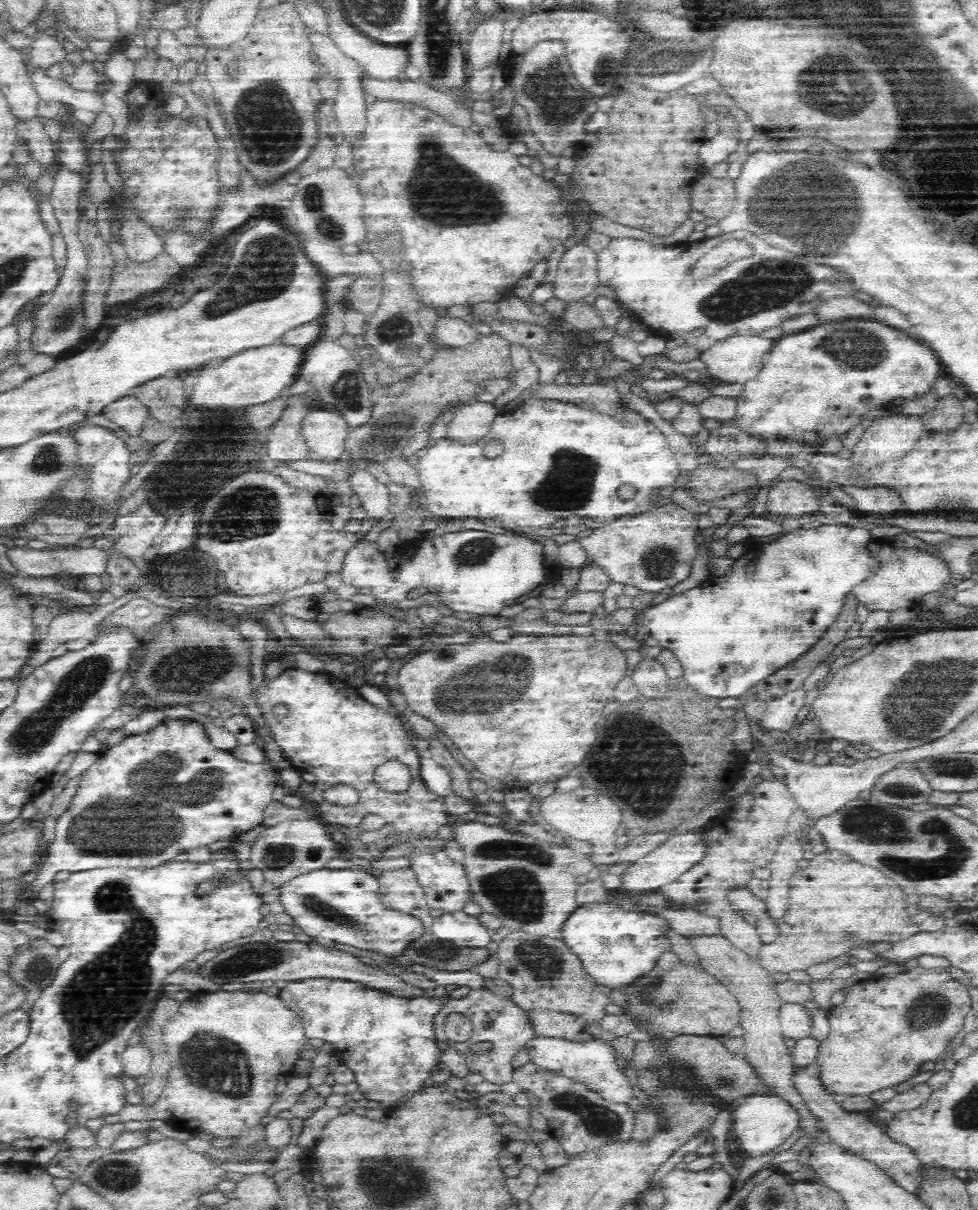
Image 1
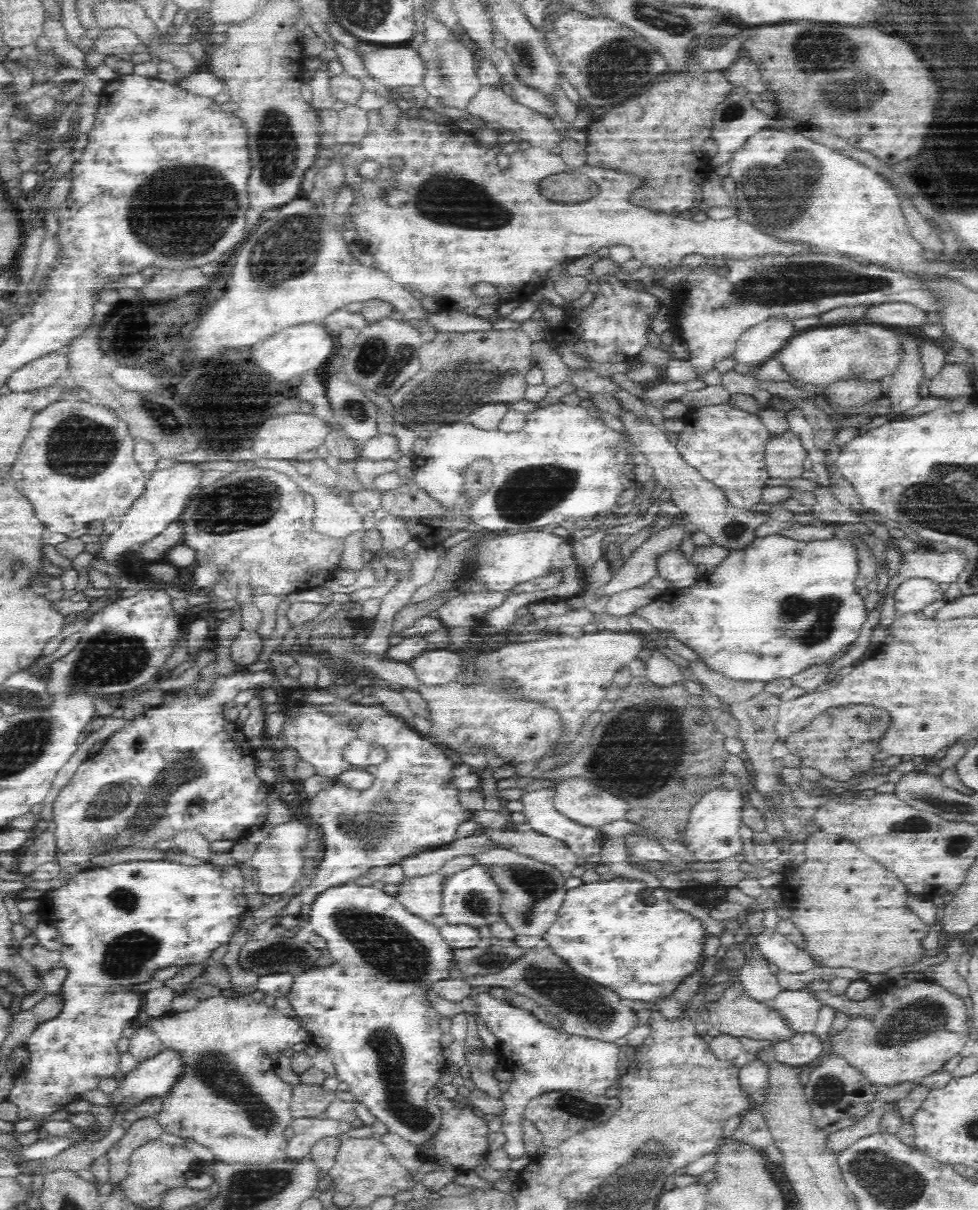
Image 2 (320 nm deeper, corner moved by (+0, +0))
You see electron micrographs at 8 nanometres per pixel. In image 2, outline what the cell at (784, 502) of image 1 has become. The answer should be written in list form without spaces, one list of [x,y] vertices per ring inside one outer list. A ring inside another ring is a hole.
[[[789,429],[780,435],[772,435],[771,442],[766,446],[765,465],[769,478],[786,480],[784,484],[790,484],[790,480],[796,480],[802,476],[804,466],[802,461],[807,456],[802,442]]]

